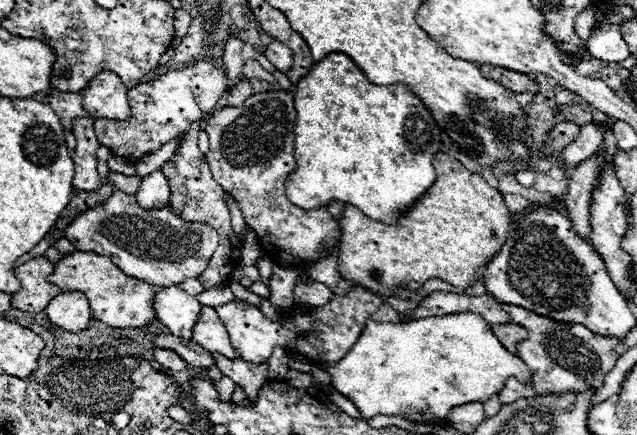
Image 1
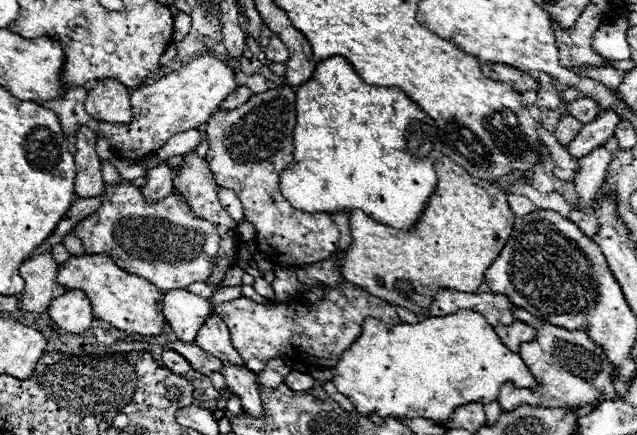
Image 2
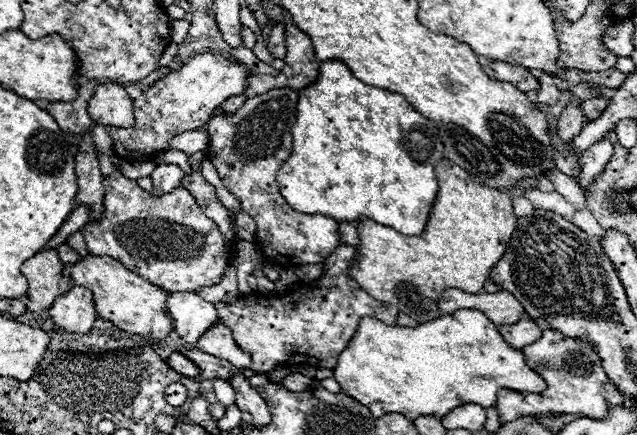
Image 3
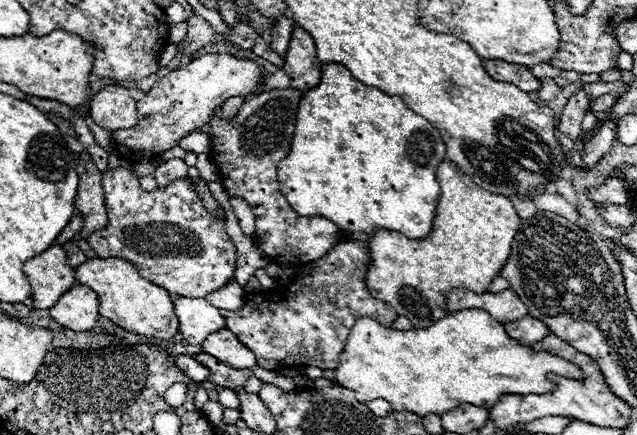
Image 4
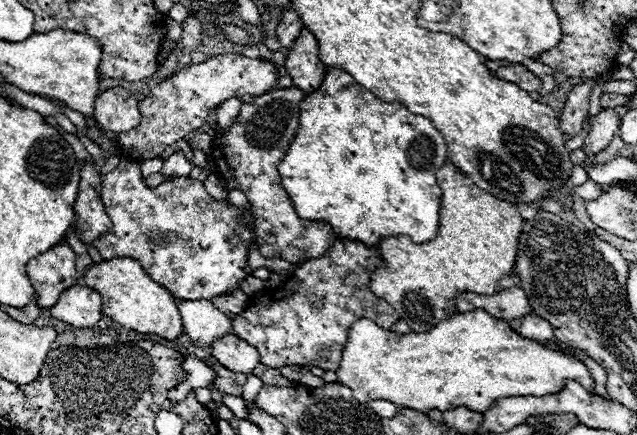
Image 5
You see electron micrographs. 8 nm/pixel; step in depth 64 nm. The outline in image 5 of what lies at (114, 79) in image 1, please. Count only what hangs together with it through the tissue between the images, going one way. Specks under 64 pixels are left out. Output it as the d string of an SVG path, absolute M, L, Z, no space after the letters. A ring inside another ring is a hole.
M108 88L94 102L94 118L106 132L128 132L140 124L138 100L126 88Z

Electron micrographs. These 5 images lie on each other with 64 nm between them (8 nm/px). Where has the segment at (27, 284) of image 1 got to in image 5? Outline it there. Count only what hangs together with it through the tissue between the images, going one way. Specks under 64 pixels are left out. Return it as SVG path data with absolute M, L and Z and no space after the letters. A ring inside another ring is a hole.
M58 244L32 258L26 264L26 272L36 290L40 308L52 308L58 302L58 296L78 280L76 254L68 244Z

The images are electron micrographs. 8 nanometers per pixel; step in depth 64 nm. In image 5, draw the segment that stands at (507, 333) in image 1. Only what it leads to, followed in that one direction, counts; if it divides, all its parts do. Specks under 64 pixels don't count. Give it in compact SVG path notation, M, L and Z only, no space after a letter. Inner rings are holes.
M526 316L526 318L516 318L510 322L512 328L516 328L516 332L524 338L530 338L530 340L536 340L536 342L546 342L546 340L552 340L554 334L552 334L552 326L540 318L540 316Z

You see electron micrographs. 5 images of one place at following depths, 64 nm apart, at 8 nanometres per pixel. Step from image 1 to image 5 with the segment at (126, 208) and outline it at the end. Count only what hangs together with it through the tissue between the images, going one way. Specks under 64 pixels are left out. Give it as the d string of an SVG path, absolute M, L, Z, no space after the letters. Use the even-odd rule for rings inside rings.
M122 158L112 172L102 176L102 202L112 220L112 228L106 236L100 236L94 242L94 248L102 254L104 260L138 260L152 280L170 290L176 300L212 300L216 296L238 290L240 282L248 278L246 262L250 244L254 240L254 222L244 222L242 208L210 198L200 180L182 176L172 182L162 182L156 188L148 188L144 184L140 164Z

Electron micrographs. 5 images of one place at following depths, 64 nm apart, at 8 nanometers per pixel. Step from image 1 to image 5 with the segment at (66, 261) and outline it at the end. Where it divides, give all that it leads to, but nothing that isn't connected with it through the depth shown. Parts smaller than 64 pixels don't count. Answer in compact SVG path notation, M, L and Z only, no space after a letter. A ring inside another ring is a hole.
M112 258L100 264L94 264L84 274L86 286L94 288L102 296L102 312L116 320L118 324L136 330L140 334L158 334L166 340L176 340L184 334L184 324L178 312L174 296L156 284L140 262L132 258Z

